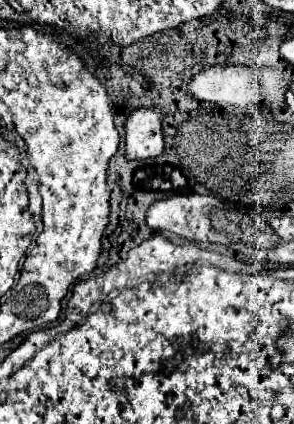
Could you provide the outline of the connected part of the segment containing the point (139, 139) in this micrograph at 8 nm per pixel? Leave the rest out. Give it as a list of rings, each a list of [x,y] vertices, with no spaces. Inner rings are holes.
[[[154,107],[134,109],[126,119],[126,159],[158,157],[164,149],[164,115]]]

